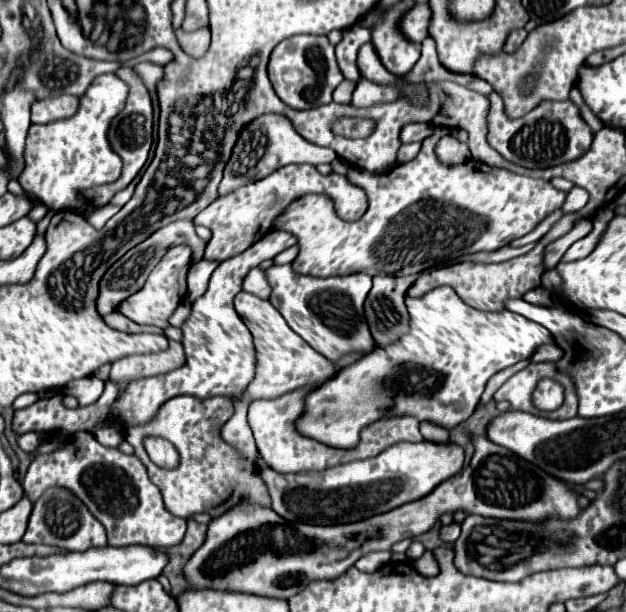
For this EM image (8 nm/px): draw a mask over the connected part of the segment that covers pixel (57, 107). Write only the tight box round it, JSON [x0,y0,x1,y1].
[31,95,79,123]

